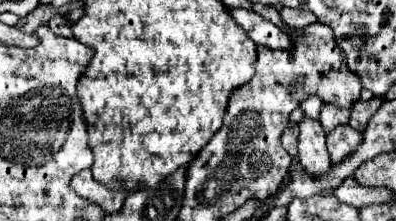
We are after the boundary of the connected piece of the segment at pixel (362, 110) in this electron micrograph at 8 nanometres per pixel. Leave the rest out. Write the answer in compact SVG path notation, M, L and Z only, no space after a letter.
M373 98L373 100L369 100L369 102L357 100L357 102L353 104L353 110L351 110L349 126L355 128L357 132L363 132L365 126L367 126L367 122L369 122L369 118L377 112L377 108L379 108L379 98Z

